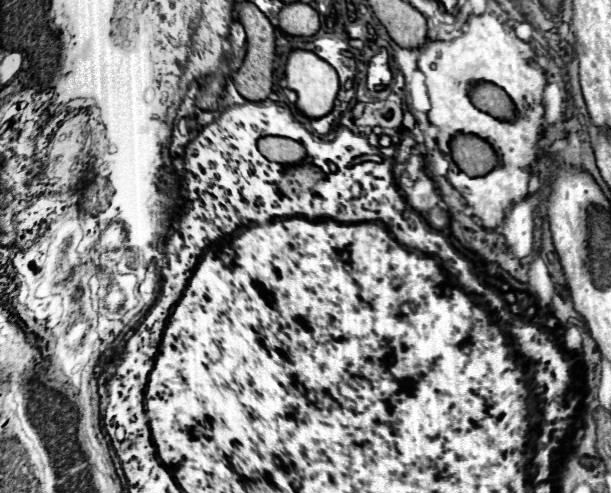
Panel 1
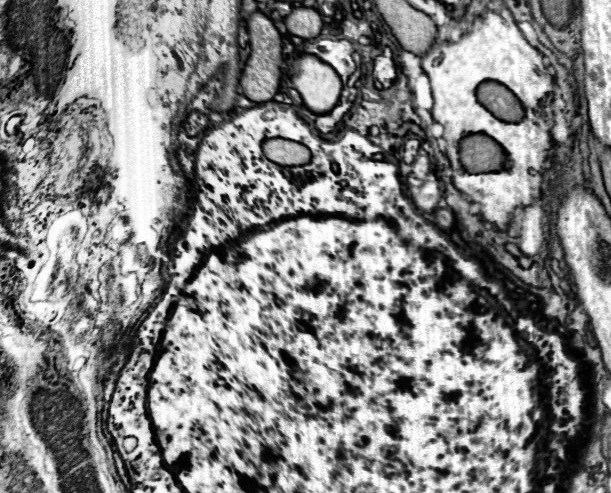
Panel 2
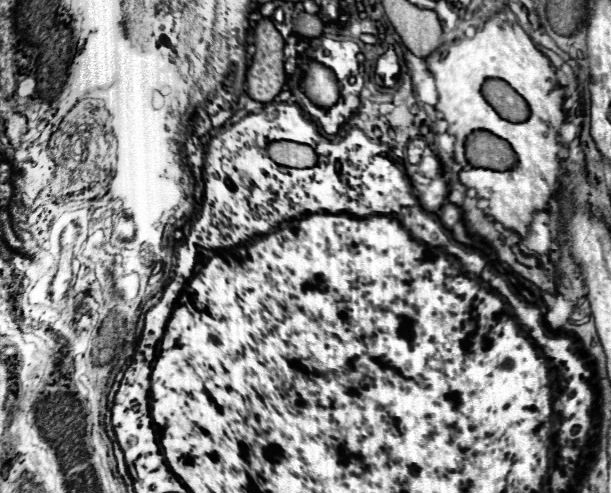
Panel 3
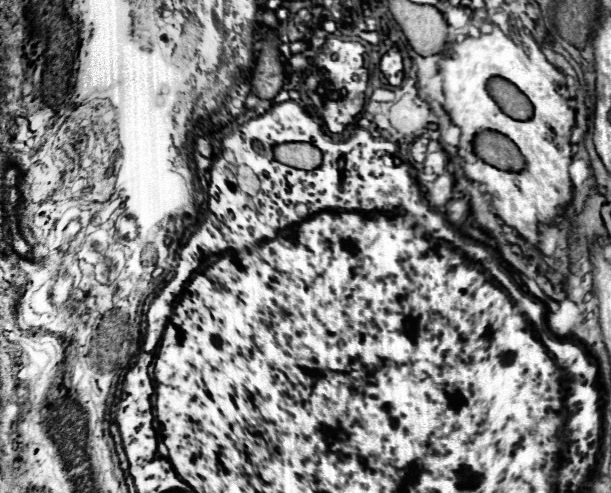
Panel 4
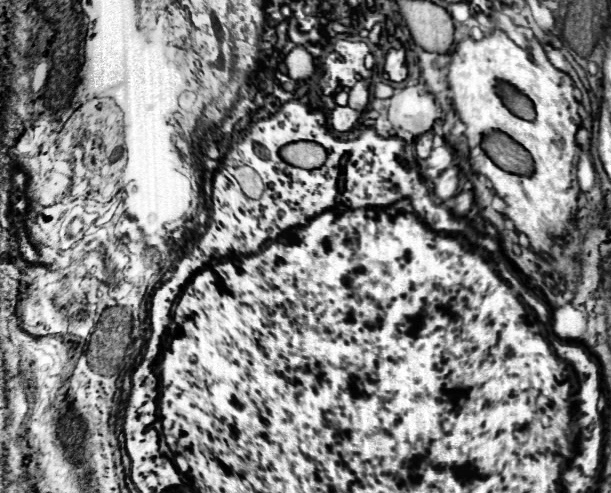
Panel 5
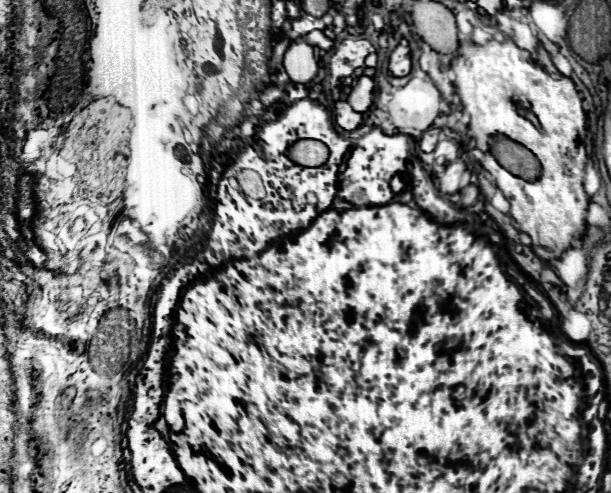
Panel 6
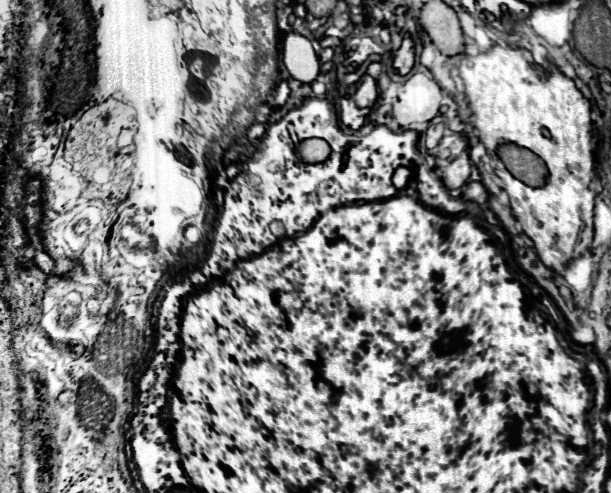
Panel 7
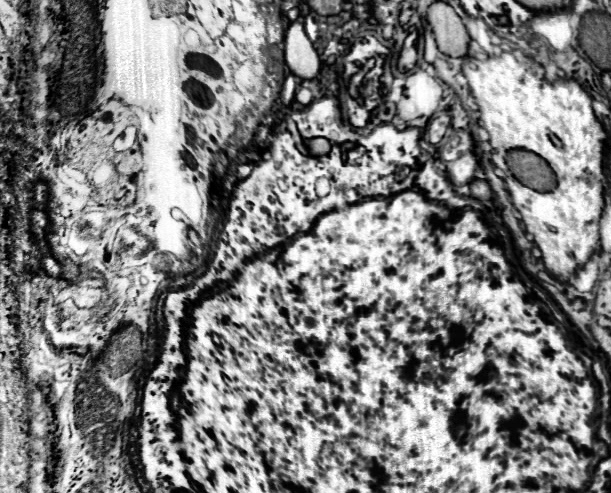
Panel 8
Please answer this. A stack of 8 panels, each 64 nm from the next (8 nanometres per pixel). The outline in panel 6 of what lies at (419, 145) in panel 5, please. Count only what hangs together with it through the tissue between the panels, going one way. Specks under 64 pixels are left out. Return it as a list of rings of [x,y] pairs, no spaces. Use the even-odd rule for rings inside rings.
[[[430,126],[430,128],[428,128],[424,134],[422,134],[422,138],[420,138],[420,148],[422,148],[422,152],[432,152],[432,150],[436,148],[440,132],[442,132],[440,128]]]

